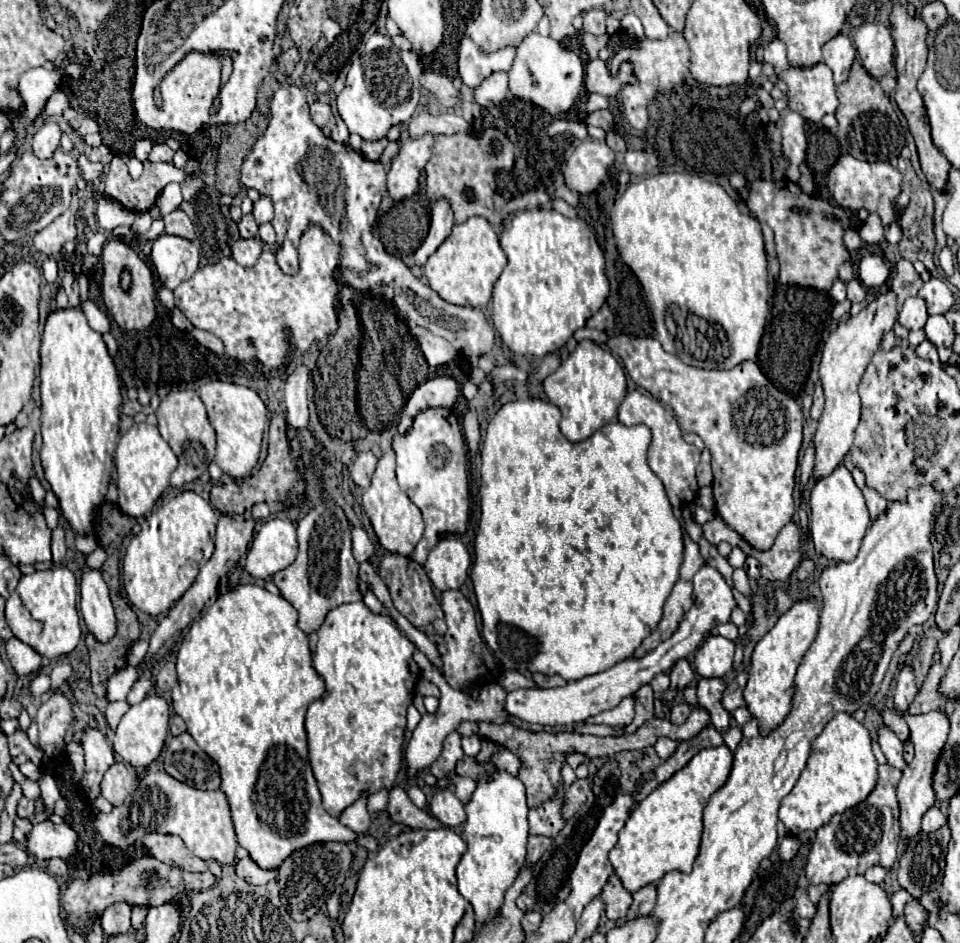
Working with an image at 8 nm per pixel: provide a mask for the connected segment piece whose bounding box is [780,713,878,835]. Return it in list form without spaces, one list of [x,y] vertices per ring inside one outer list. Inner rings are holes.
[[[836,713],[834,719],[828,721],[824,731],[812,741],[812,751],[806,763],[806,769],[802,771],[796,787],[780,803],[780,821],[784,823],[786,831],[790,835],[798,835],[800,831],[812,831],[812,829],[816,831],[820,825],[826,825],[834,813],[844,813],[846,809],[864,801],[864,797],[868,797],[876,785],[876,769],[878,769],[878,763],[872,753],[870,731],[852,715]]]

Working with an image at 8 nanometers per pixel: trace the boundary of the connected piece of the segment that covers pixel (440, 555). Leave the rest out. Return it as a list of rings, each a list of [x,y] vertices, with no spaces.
[[[446,537],[430,551],[424,569],[436,589],[448,591],[462,587],[468,579],[470,563],[468,549],[456,537]]]

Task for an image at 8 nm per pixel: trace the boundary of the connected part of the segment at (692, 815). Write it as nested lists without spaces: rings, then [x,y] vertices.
[[[726,745],[704,749],[704,753],[696,753],[680,773],[674,773],[660,789],[654,789],[634,807],[618,833],[618,843],[610,851],[610,863],[624,889],[634,893],[644,885],[658,883],[670,871],[690,873],[702,837],[702,811],[710,795],[726,783],[732,761],[734,755]]]

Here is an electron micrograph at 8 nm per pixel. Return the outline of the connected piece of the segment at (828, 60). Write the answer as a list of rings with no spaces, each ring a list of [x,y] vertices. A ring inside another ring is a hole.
[[[836,35],[832,41],[824,45],[822,53],[824,53],[824,63],[834,73],[834,83],[840,85],[842,81],[846,81],[850,67],[854,63],[854,57],[856,57],[854,43],[846,35]]]

